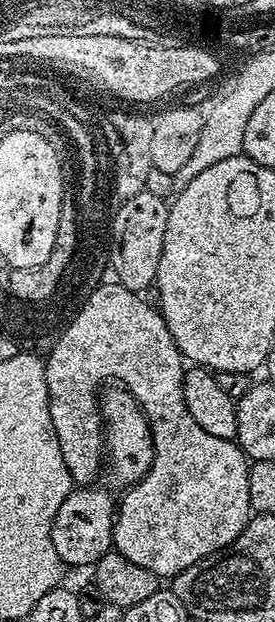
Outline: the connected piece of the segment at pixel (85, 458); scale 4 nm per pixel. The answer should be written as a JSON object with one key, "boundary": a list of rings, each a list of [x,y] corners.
{"boundary":[[[109,286],[101,292],[96,291],[96,295],[90,295],[85,300],[84,306],[77,316],[78,319],[75,320],[75,324],[72,324],[72,328],[59,339],[44,360],[46,390],[48,391],[48,405],[50,406],[50,422],[54,422],[54,434],[58,434],[58,447],[62,449],[62,459],[66,461],[66,470],[70,470],[73,485],[88,486],[95,481],[92,479],[95,478],[100,464],[102,468],[102,461],[106,456],[104,446],[105,429],[102,427],[102,413],[98,407],[98,393],[101,391],[100,383],[103,380],[116,379],[112,381],[123,385],[126,391],[140,403],[140,409],[144,412],[144,417],[148,419],[148,429],[152,431],[152,465],[141,480],[136,481],[135,484],[125,491],[128,493],[121,500],[119,497],[112,526],[112,543],[115,551],[121,552],[126,558],[130,558],[130,562],[135,562],[137,566],[146,566],[146,570],[150,570],[155,576],[161,578],[174,577],[182,570],[186,570],[186,566],[194,566],[202,558],[206,558],[215,552],[221,552],[223,548],[230,546],[234,542],[234,538],[238,538],[238,534],[242,534],[242,530],[248,525],[250,513],[252,512],[252,507],[250,506],[250,482],[248,481],[250,461],[235,440],[214,438],[214,434],[206,434],[206,430],[202,430],[202,426],[198,426],[198,422],[194,422],[194,417],[190,415],[190,410],[186,410],[186,398],[182,394],[186,361],[181,356],[178,346],[166,326],[164,317],[160,315],[153,305],[144,301],[143,295],[131,292],[128,288]]]}

